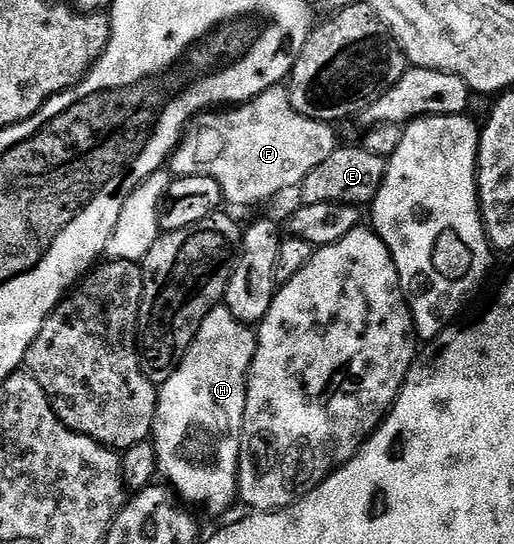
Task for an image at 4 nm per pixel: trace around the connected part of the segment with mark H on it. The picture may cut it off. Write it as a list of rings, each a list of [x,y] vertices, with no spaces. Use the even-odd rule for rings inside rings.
[[[221,305],[205,317],[184,360],[166,382],[159,384],[156,416],[150,436],[156,454],[156,474],[185,504],[197,503],[208,511],[224,511],[232,502],[237,502],[240,430],[244,428],[248,371],[255,352],[256,331],[249,324],[239,323],[228,308]]]

